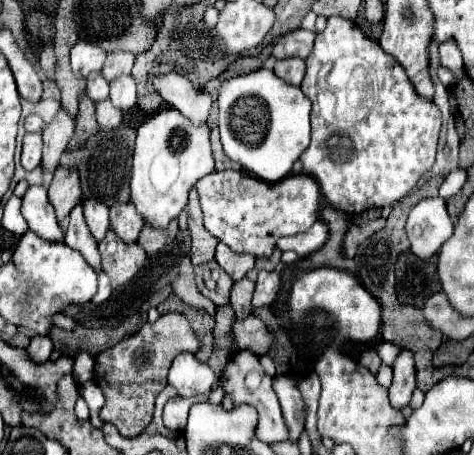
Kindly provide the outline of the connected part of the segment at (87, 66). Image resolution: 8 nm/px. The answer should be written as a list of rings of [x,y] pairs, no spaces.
[[[77,41],[77,45],[71,49],[71,67],[73,73],[87,77],[89,73],[99,73],[105,63],[105,51],[99,47],[93,47],[93,43]]]

